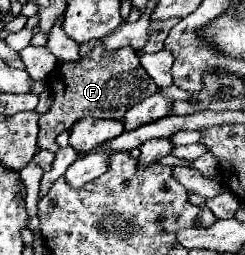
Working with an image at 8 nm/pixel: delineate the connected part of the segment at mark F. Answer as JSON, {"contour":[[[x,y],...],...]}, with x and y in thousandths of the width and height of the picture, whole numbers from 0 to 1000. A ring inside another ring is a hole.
{"contour":[[[371,157],[331,173],[331,235],[306,251],[233,251],[208,298],[192,306],[192,337],[224,384],[208,431],[159,463],[159,580],[200,596],[241,588],[224,541],[249,518],[282,518],[282,502],[347,455],[371,463],[453,463],[502,471],[502,447],[641,361],[641,329],[600,298],[592,267],[567,251],[567,220],[543,188],[494,196],[420,196],[404,157]]]}

